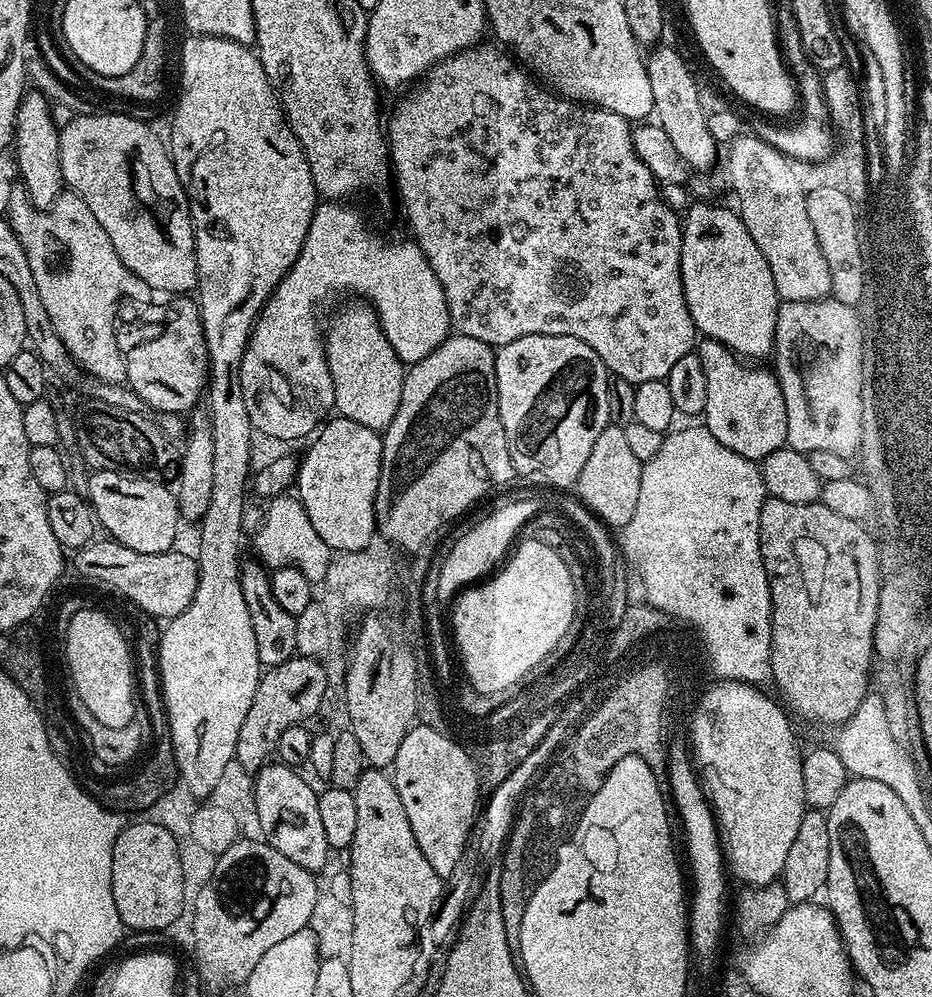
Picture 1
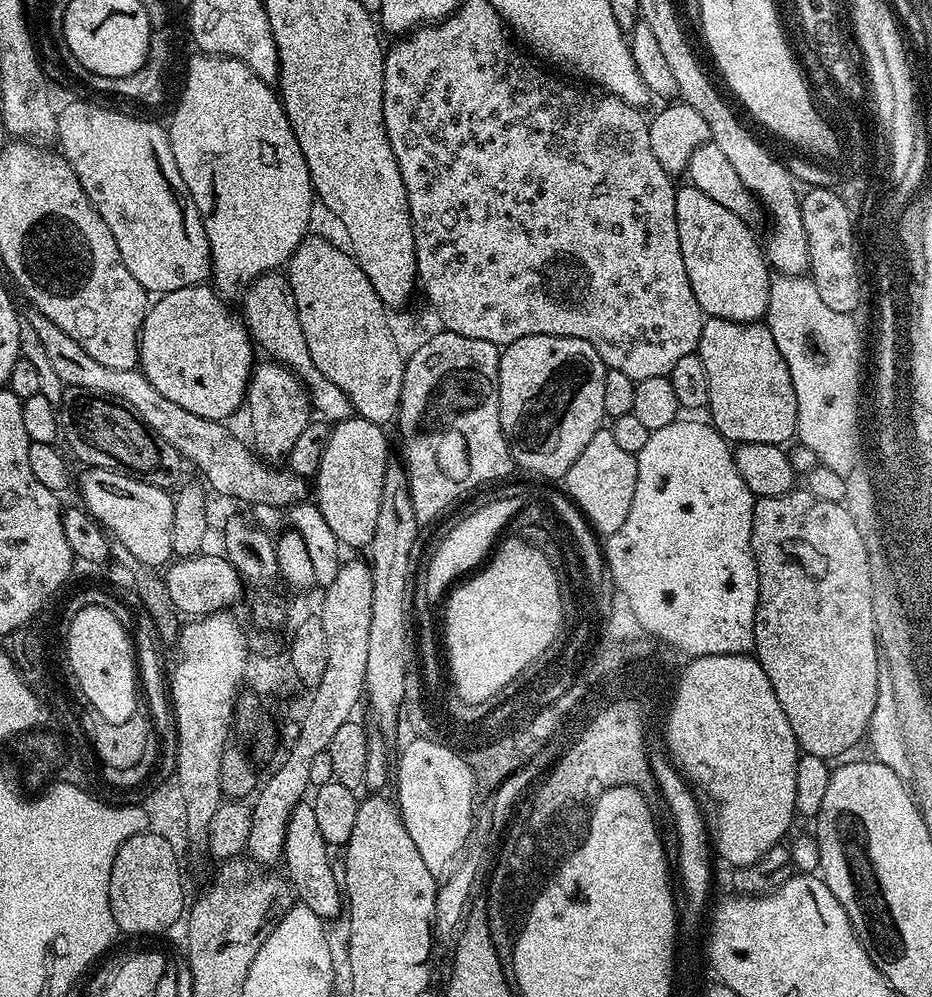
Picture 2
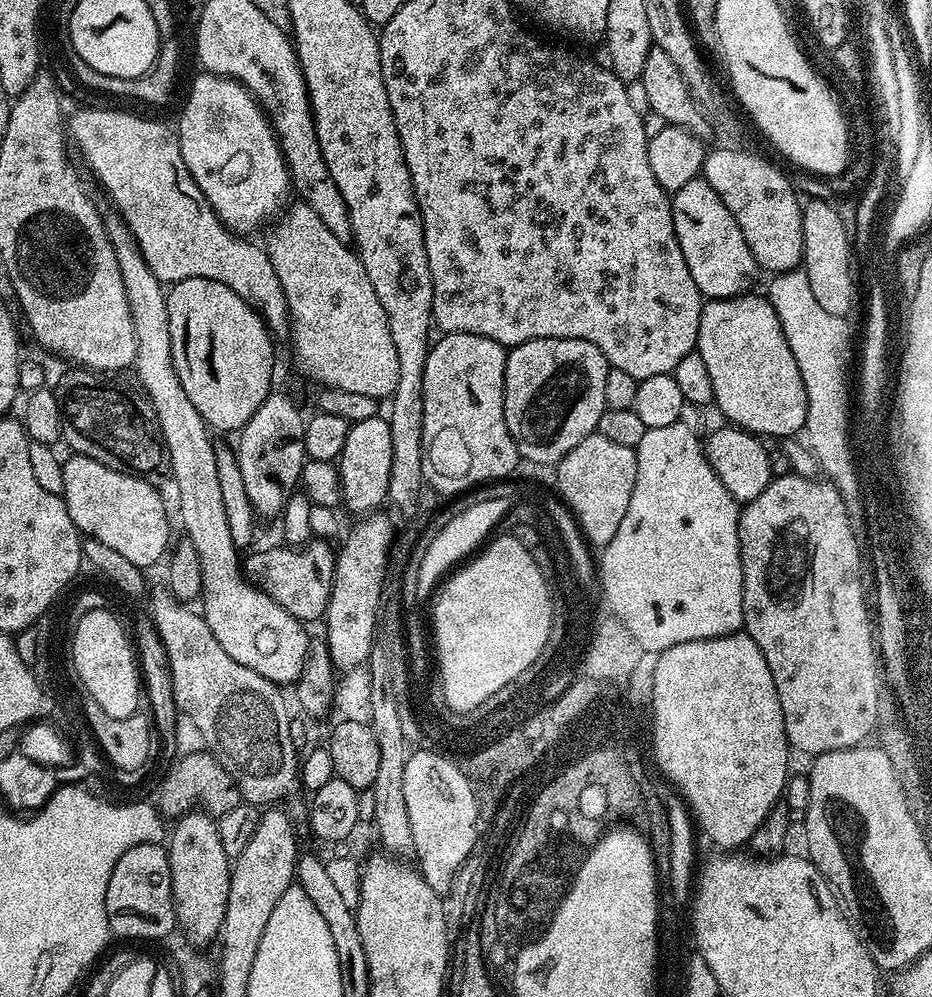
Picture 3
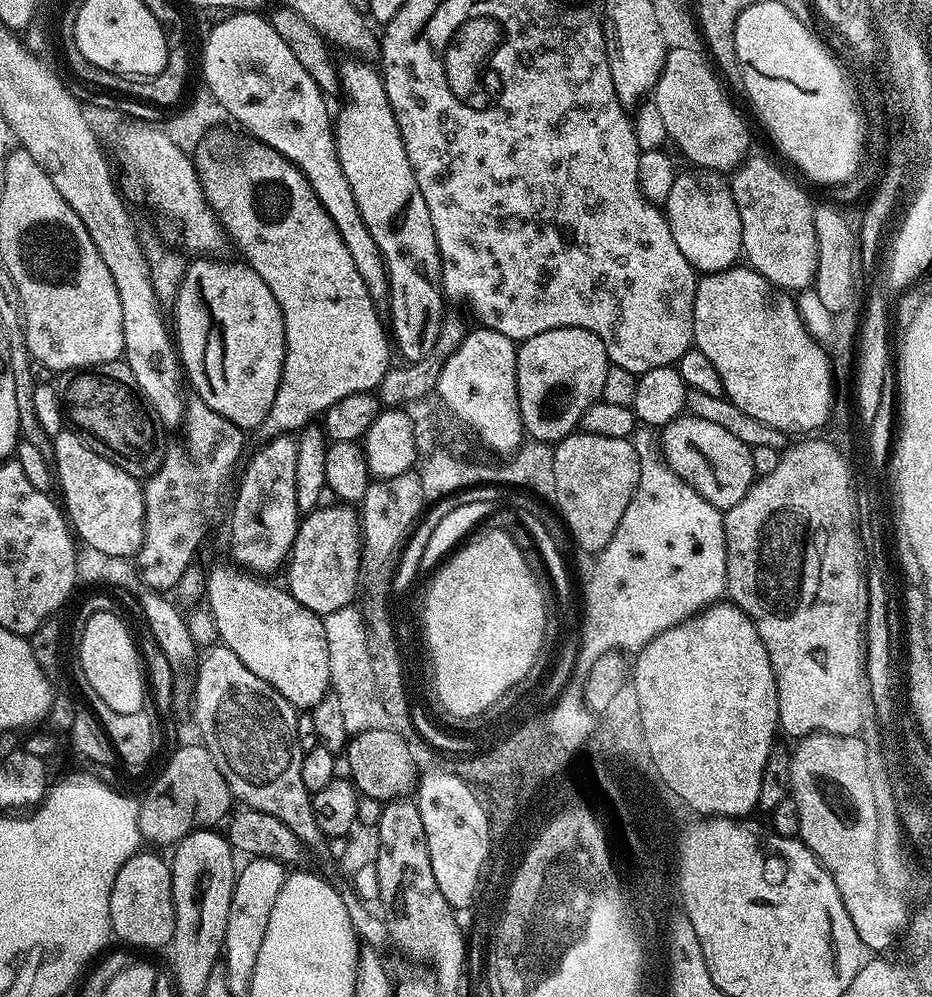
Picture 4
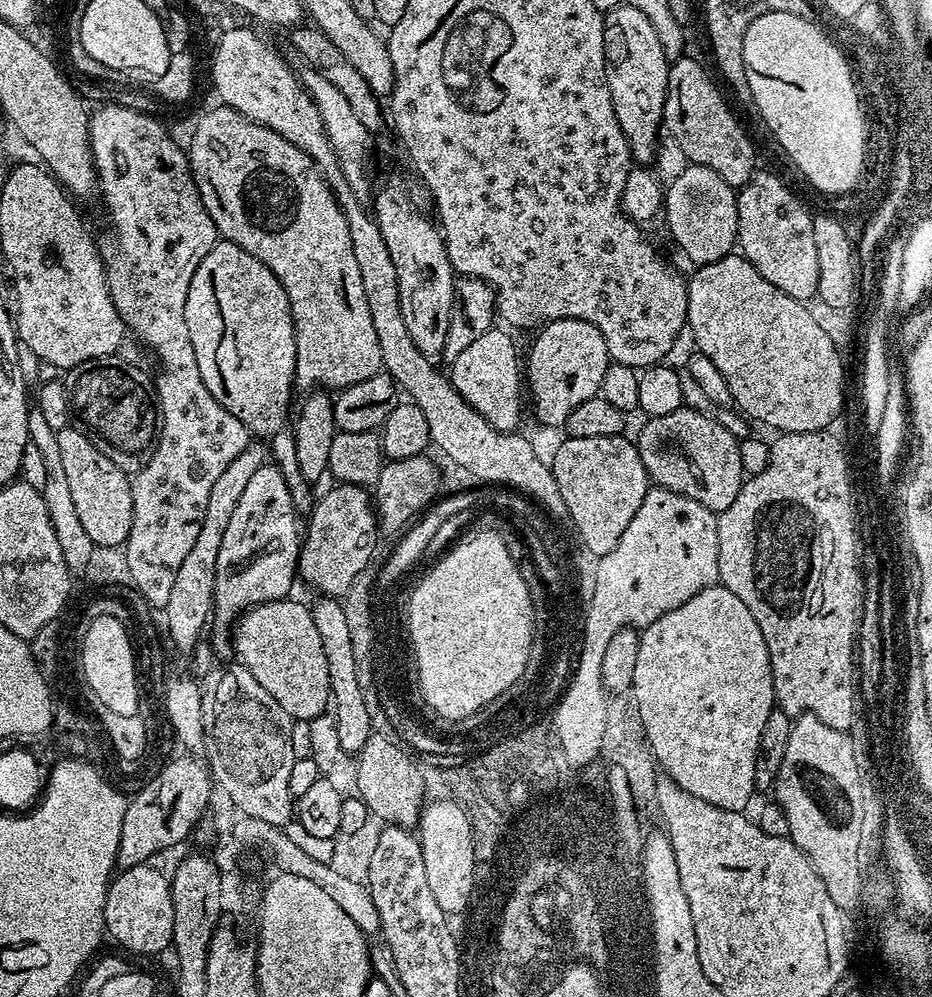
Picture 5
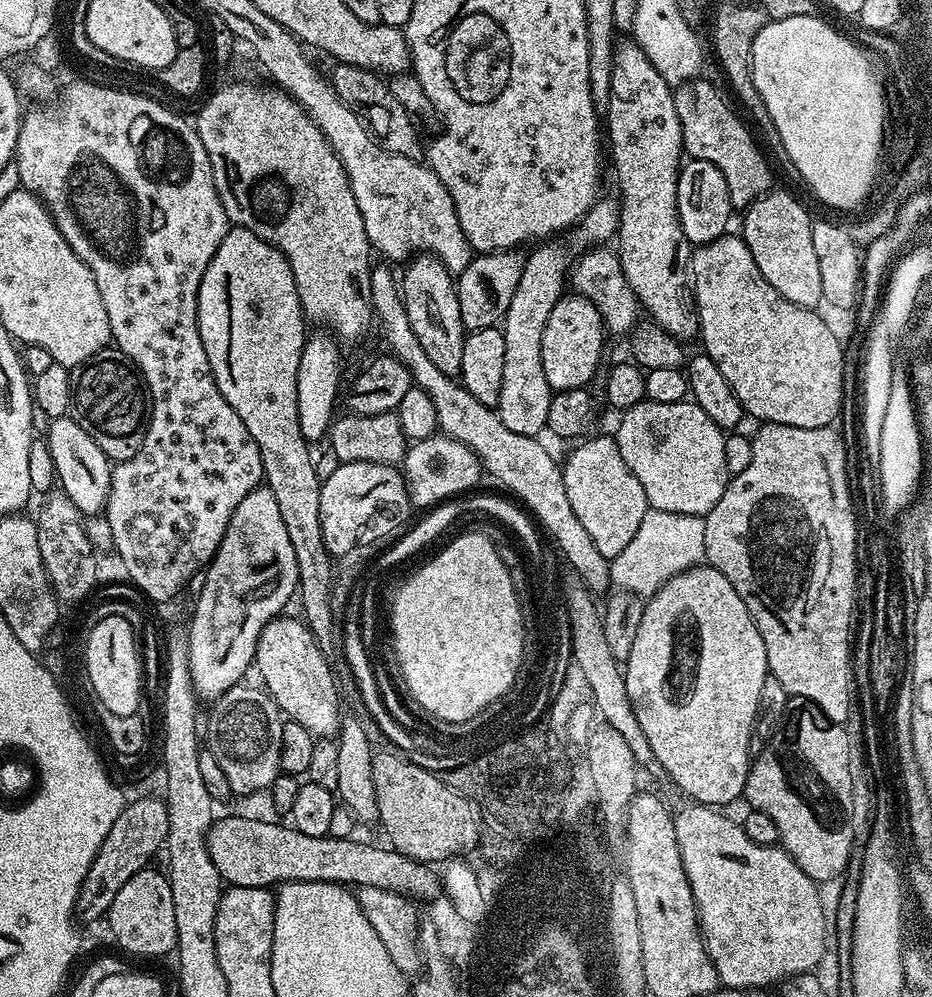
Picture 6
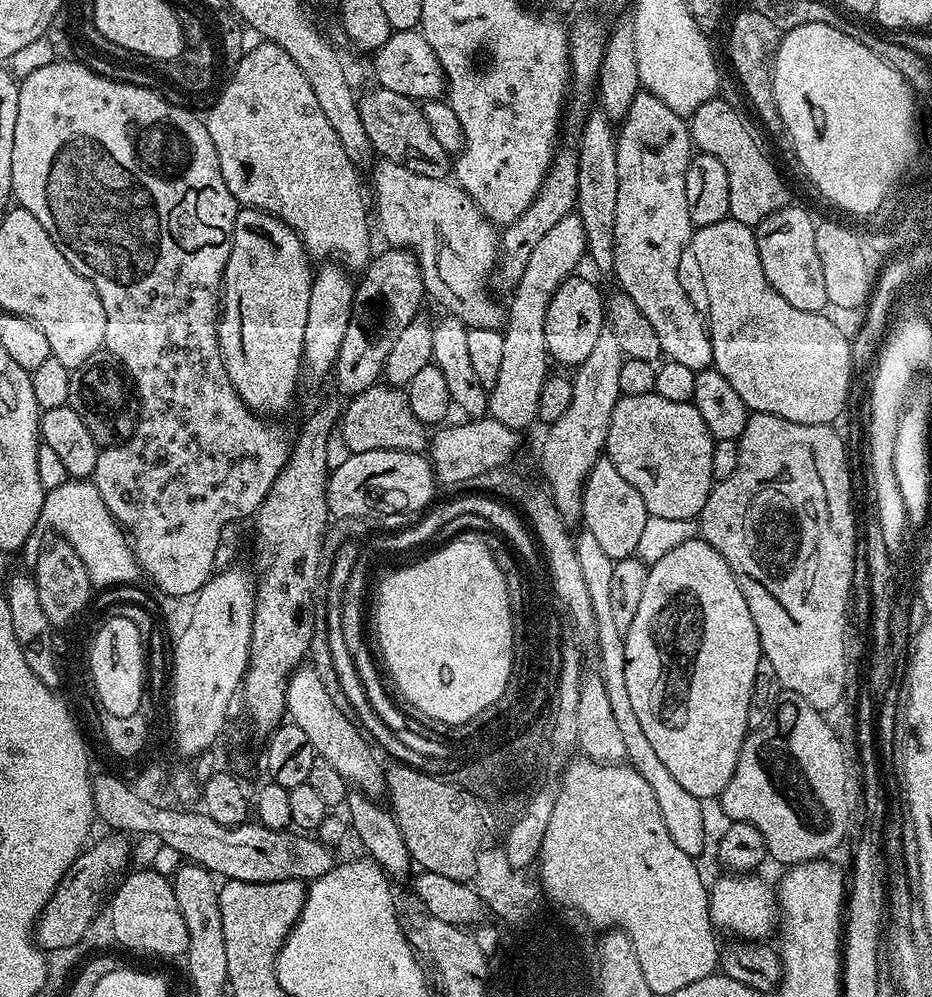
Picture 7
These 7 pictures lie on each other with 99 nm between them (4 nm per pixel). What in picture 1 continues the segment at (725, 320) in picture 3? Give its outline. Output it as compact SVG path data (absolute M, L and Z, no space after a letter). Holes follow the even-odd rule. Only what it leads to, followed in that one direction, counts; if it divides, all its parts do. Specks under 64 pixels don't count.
M707 338L701 339L698 344L698 355L702 362L702 370L706 373L706 406L702 413L703 427L710 430L710 434L714 434L714 438L718 438L718 442L722 442L722 446L730 446L730 450L734 450L734 454L742 454L742 458L747 460L755 460L763 462L763 460L770 454L774 454L774 450L785 447L788 443L786 438L786 402L782 398L782 386L778 382L775 371L769 370L768 372L764 366L757 366L752 362L745 362L736 353L732 352L722 342L717 340L709 340Z

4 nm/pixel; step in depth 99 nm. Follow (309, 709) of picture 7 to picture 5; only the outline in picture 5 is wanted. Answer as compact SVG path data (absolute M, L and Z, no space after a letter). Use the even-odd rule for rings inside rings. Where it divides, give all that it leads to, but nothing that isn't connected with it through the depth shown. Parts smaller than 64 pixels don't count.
M292 599L257 604L239 617L235 625L236 652L240 655L239 663L248 668L288 714L310 721L323 715L331 701L328 664L309 605Z

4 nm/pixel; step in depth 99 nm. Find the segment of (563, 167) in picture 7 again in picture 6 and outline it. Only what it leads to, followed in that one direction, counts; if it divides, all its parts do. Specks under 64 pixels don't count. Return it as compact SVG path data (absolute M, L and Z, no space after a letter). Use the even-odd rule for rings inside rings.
M520 250L486 252L473 255L472 261L455 277L458 310L468 332L477 332L495 328L510 310L510 301L514 299L514 290L518 290L518 278L522 278L525 253Z

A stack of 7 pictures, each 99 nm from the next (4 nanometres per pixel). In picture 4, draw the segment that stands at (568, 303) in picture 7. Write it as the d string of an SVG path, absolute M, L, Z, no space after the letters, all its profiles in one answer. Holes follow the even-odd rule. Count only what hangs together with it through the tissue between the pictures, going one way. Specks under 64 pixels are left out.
M546 330L546 334L523 341L516 350L516 381L525 433L533 441L551 446L572 435L581 427L588 408L600 399L609 366L602 338L590 330Z

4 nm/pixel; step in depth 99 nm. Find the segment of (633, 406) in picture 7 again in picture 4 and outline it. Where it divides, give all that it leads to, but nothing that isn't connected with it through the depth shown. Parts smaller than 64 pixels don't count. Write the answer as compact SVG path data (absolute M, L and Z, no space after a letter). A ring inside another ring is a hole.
M682 414L662 429L662 454L681 480L698 490L714 507L727 510L738 506L757 479L752 449L715 422Z

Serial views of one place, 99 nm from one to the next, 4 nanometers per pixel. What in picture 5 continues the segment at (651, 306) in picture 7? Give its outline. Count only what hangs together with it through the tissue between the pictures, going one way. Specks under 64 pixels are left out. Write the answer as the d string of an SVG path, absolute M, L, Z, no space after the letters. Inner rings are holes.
M620 2L604 12L604 61L614 118L628 139L632 159L640 166L651 165L660 132L662 136L670 57L658 39L658 30L642 10Z

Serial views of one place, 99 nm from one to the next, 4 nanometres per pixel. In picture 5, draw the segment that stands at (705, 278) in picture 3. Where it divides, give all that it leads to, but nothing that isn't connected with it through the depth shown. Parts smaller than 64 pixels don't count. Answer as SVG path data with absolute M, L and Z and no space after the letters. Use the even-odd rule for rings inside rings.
M688 164L684 166L684 169L677 174L672 180L672 185L667 185L666 191L664 193L664 203L662 205L662 216L663 219L668 219L668 232L670 235L676 239L676 244L693 260L693 265L699 266L702 264L709 264L710 262L718 262L718 258L729 255L737 247L738 241L736 235L738 234L738 206L736 205L736 194L737 189L729 186L724 179L718 174L714 174L714 170L710 170L706 166L701 164Z

